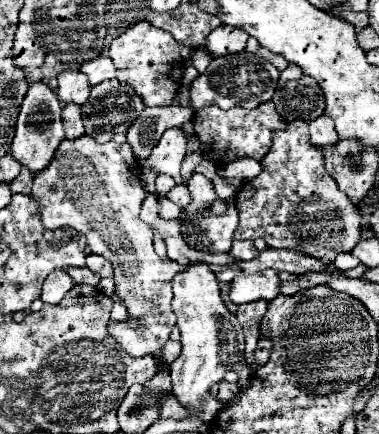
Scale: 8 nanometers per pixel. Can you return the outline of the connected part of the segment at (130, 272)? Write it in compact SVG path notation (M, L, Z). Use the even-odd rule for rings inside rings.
M92 135L78 137L76 141L64 139L60 147L56 149L56 157L50 161L48 169L40 171L34 175L34 185L32 185L32 195L40 201L42 209L42 223L46 229L56 229L56 227L72 227L78 233L82 233L88 241L86 251L88 253L98 253L104 255L112 265L114 265L114 281L116 281L116 293L118 297L126 303L128 309L128 321L124 323L110 323L108 331L112 337L122 345L122 349L132 355L132 357L144 357L144 355L154 355L158 357L160 367L164 367L160 359L160 351L170 337L170 331L176 323L174 311L170 307L172 301L172 277L182 271L182 265L170 259L160 259L154 251L152 245L152 229L140 221L140 205L146 197L146 191L142 187L140 173L136 169L136 157L132 153L132 147L128 143L98 143Z

